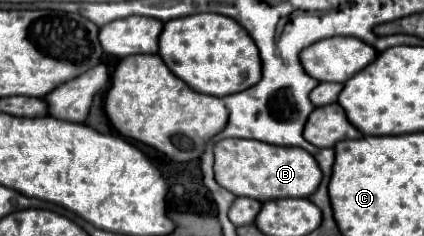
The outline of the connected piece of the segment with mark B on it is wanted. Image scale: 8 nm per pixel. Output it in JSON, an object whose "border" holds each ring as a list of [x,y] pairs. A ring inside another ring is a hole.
{"border":[[[224,139],[214,145],[214,173],[216,183],[235,196],[258,199],[307,198],[318,189],[322,171],[316,159],[298,147],[278,147],[248,139]]]}

